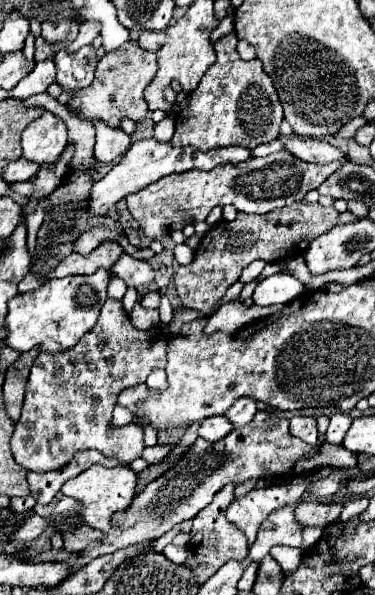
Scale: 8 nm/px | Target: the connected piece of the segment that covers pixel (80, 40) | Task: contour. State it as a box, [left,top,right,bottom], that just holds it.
[52,21,100,51]

